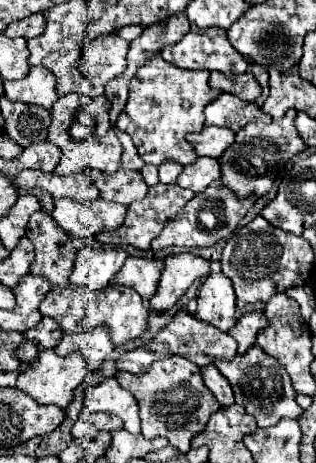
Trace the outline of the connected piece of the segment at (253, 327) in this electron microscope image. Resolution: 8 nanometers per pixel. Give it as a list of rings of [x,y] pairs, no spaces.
[[[249,312],[249,314],[243,314],[227,334],[237,340],[239,354],[245,354],[245,350],[255,344],[257,332],[265,326],[267,326],[267,318],[263,312]]]

